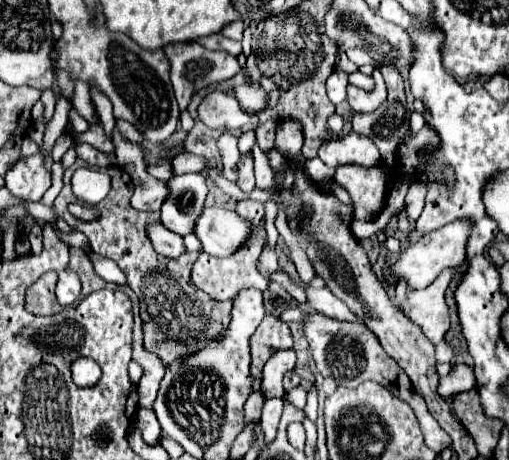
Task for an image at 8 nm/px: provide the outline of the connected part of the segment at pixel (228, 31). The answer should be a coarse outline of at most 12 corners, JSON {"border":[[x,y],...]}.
{"border":[[241,21],[227,25],[221,33],[241,41],[245,25]]}

